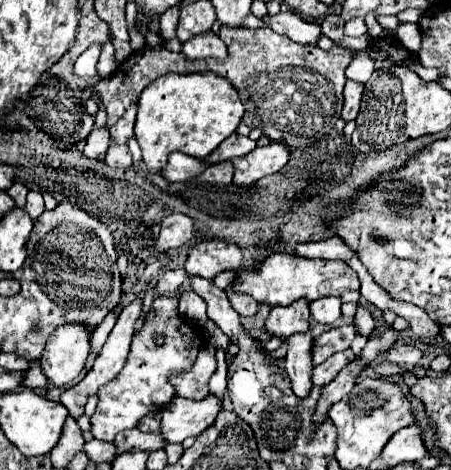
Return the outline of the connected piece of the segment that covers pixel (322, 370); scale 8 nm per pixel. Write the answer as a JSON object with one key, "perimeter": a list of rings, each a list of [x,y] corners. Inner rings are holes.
{"perimeter":[[[340,351],[340,353],[330,355],[324,363],[320,363],[320,365],[314,367],[312,383],[314,383],[314,385],[328,385],[328,383],[338,375],[338,371],[340,371],[346,363],[350,363],[350,361],[352,361],[352,353],[348,355],[346,351]]]}

